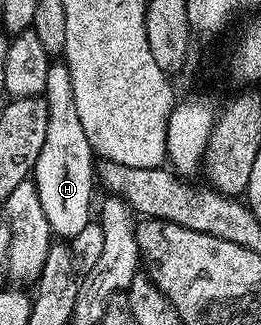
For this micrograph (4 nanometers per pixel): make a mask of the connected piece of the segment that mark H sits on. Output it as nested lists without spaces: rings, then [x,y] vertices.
[[[63,61],[50,62],[47,77],[49,78],[47,135],[43,149],[39,151],[39,157],[34,163],[31,178],[37,186],[43,213],[47,213],[47,221],[54,236],[72,237],[81,232],[83,225],[91,222],[89,210],[92,207],[94,210],[95,207],[95,201],[93,205],[95,154],[88,144],[86,134],[83,133],[82,122],[79,121],[78,110],[75,109],[68,65]]]

